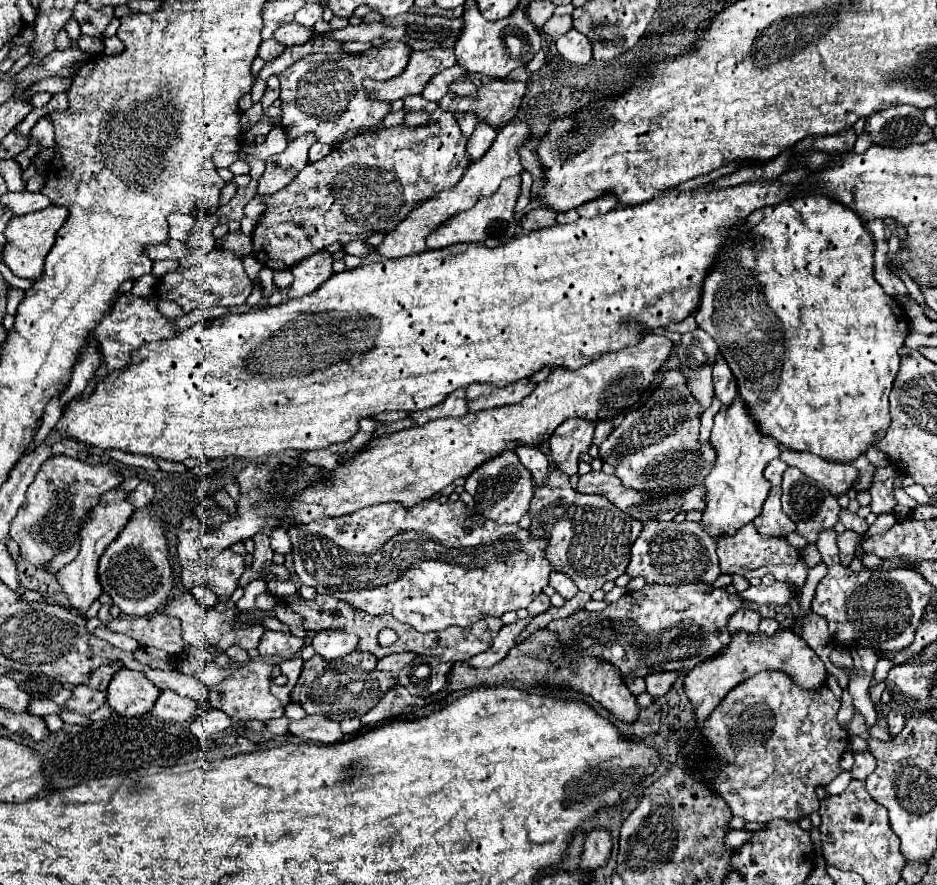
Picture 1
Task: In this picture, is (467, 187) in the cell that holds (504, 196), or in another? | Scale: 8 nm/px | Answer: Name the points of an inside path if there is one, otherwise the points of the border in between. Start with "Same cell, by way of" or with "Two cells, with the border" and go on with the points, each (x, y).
Two cells, with the border (435, 231), (438, 229), (438, 226), (453, 218), (454, 214), (473, 208), (481, 197), (490, 197), (498, 190), (503, 181), (512, 176), (520, 175)

